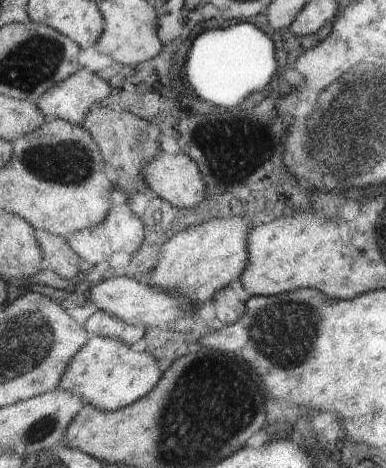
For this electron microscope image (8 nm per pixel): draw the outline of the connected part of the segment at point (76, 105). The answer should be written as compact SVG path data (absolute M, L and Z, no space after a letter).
M82 68L60 86L48 90L37 106L46 114L47 120L58 118L83 125L84 112L93 106L105 105L110 92L112 86L108 80Z

